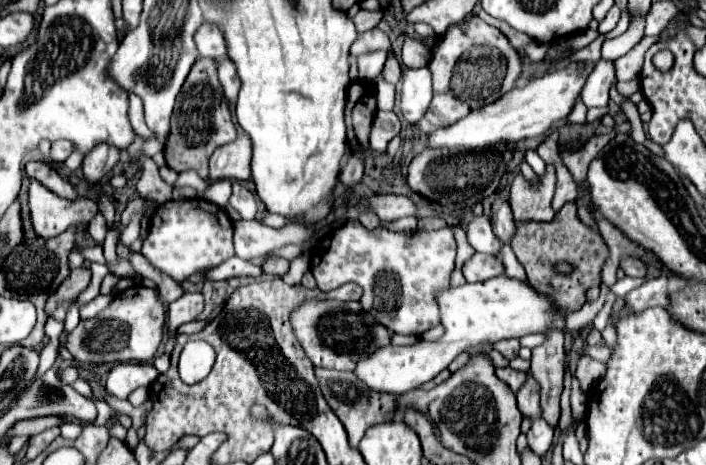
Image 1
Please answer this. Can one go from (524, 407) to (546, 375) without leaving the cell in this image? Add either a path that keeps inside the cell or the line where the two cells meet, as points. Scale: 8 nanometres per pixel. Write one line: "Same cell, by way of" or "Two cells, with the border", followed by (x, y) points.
Two cells, with the border (530, 376), (533, 376), (533, 379), (536, 379), (537, 383), (539, 383), (539, 385), (541, 386), (542, 418)

